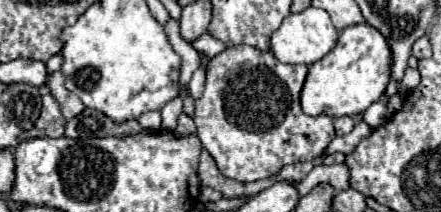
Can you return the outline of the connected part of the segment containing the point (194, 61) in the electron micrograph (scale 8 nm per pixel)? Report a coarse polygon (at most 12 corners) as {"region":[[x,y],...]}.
{"region":[[170,18],[166,34],[178,52],[178,90],[200,66],[198,52],[180,38],[178,20]]}

